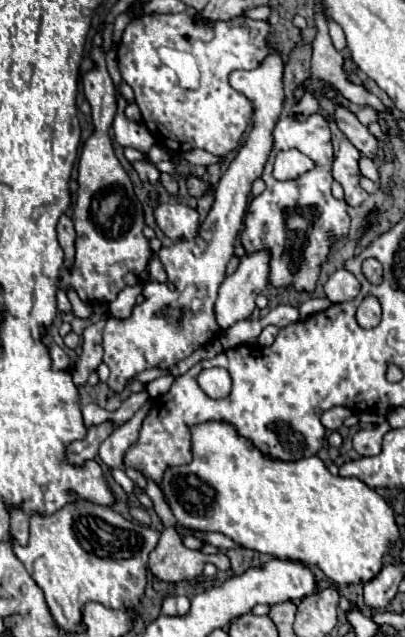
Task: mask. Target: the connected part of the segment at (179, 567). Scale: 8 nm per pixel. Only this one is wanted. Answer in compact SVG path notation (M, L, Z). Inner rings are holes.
M149 480L149 484L147 484L147 494L149 494L149 498L153 500L155 512L157 512L157 516L159 516L161 522L163 522L163 530L161 530L159 542L157 542L155 550L149 554L149 570L153 572L155 578L159 578L159 580L163 580L163 582L171 582L171 584L177 584L177 582L183 582L183 580L193 580L193 578L201 576L203 566L205 566L207 562L213 562L219 570L229 570L229 558L227 558L223 552L217 552L217 554L209 556L209 554L199 552L199 550L189 550L189 548L185 548L181 536L179 536L177 530L175 530L175 528L177 528L175 516L171 514L167 502L163 500L163 492L161 492L159 486L157 486L155 482L151 482L151 480Z

